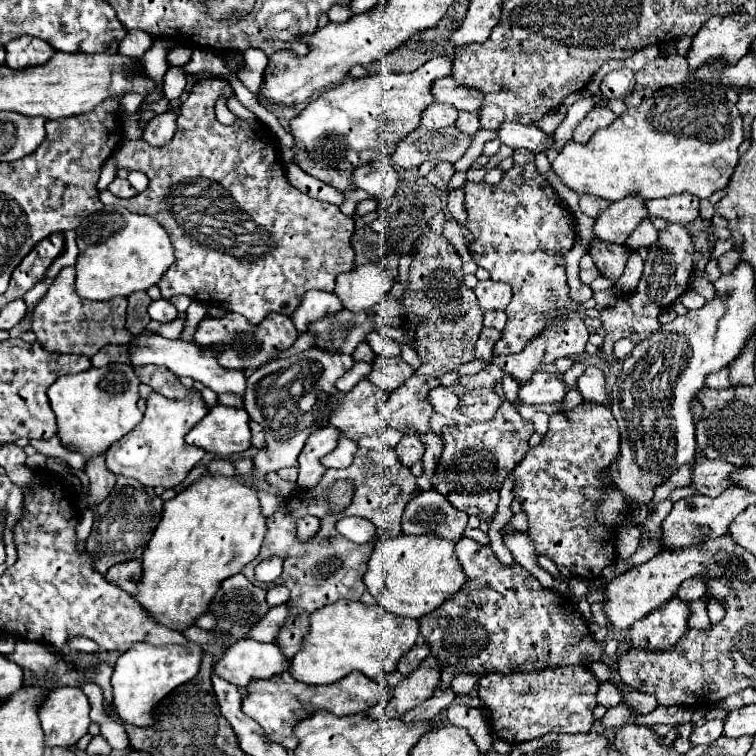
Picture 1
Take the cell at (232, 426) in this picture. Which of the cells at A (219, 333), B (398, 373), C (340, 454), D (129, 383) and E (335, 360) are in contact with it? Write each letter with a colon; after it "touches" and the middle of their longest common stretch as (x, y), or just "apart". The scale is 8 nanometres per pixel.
A: apart
B: apart
C: apart
D: apart
E: touches (247, 413)

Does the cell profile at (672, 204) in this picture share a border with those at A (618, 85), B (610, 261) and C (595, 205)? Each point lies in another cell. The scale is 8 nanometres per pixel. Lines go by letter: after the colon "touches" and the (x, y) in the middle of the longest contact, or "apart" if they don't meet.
A: apart
B: apart
C: apart

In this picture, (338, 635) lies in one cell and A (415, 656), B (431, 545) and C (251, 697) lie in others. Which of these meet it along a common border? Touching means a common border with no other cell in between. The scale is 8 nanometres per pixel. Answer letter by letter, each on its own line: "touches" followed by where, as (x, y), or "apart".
A: touches (403, 655)
B: touches (396, 614)
C: touches (332, 682)

